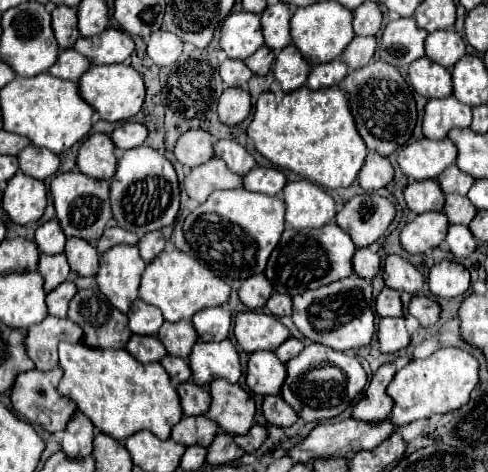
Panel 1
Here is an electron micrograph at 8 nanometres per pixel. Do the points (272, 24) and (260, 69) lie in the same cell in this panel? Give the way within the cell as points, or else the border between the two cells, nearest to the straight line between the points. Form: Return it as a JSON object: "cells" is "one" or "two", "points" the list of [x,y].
{"cells":"two","points":[[264,45],[267,45],[271,50],[274,50],[274,53],[276,55]]}

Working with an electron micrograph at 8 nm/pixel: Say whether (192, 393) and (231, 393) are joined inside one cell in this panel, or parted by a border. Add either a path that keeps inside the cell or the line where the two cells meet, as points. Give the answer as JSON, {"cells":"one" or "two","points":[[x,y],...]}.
{"cells":"two","points":[[205,415],[206,411],[209,411],[210,403],[212,402],[212,396],[208,385]]}

